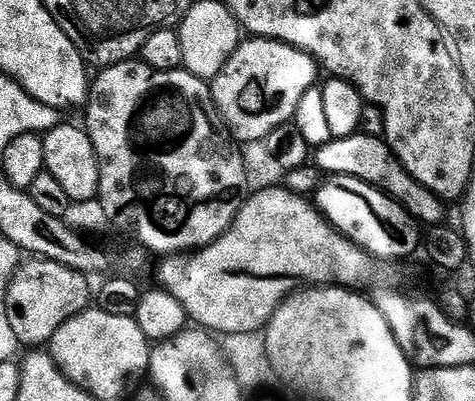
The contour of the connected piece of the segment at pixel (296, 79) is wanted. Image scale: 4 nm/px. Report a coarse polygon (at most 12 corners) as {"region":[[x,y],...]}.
{"region":[[241,40],[211,82],[229,133],[263,142],[317,84],[316,58]]}

